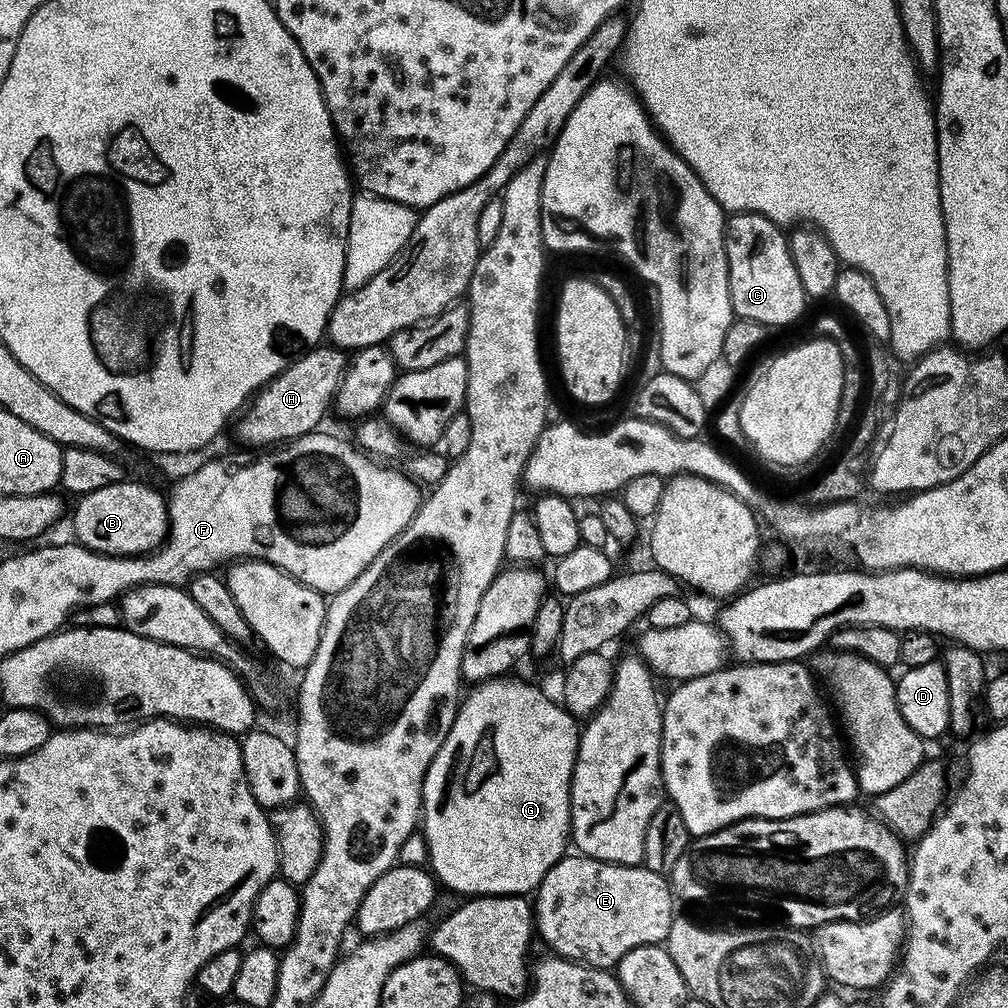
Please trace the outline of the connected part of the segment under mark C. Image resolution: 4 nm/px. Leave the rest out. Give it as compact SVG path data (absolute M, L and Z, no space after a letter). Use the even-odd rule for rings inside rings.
M738 212L727 217L724 225L724 245L728 255L728 285L732 299L732 311L741 320L753 320L765 326L780 328L792 324L804 312L806 297L802 282L798 282L798 270L794 270L794 258L790 258L788 236L781 225L770 218L753 212Z

